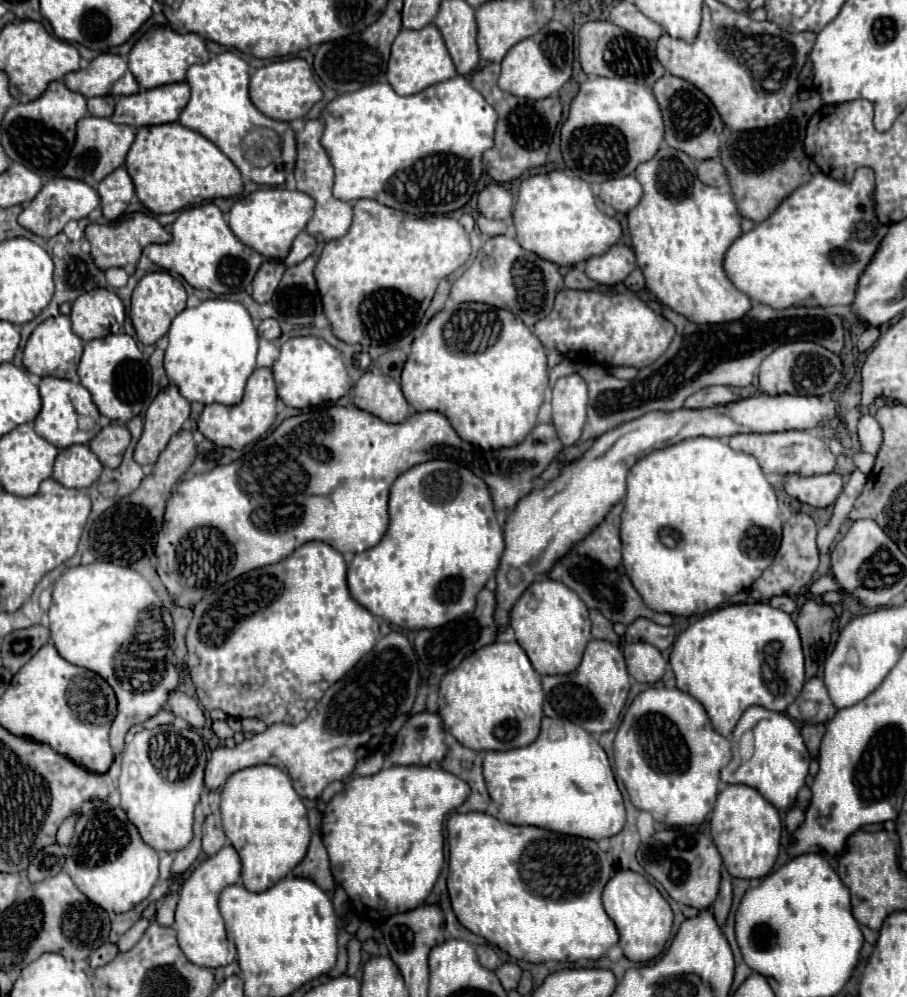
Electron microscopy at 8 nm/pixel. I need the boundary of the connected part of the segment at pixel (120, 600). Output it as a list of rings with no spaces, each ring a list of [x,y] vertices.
[[[112,562],[70,568],[52,590],[48,616],[58,654],[70,664],[100,674],[118,698],[118,714],[110,728],[110,746],[116,756],[122,752],[126,732],[160,712],[180,680],[172,662],[172,642],[128,642],[134,636],[140,612],[158,606],[160,598],[142,574]]]

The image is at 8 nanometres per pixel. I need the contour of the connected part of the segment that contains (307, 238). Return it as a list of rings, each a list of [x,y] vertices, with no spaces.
[[[300,232],[292,244],[292,250],[288,254],[288,258],[284,260],[286,266],[294,266],[296,262],[302,262],[304,258],[308,258],[314,250],[316,250],[318,242],[314,236],[310,236],[308,232]]]

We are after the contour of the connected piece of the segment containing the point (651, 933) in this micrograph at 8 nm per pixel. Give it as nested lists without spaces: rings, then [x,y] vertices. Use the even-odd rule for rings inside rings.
[[[632,870],[616,872],[604,888],[602,904],[606,914],[614,920],[618,928],[620,948],[628,960],[648,962],[664,950],[664,944],[668,942],[672,930],[672,908],[658,892],[658,888],[650,884],[644,876]]]

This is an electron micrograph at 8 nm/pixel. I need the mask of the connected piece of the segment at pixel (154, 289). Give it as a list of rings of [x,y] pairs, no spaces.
[[[150,272],[146,274],[138,286],[134,288],[131,297],[130,318],[136,336],[142,344],[156,344],[158,338],[166,336],[172,320],[186,308],[186,290],[182,282],[168,272]]]

